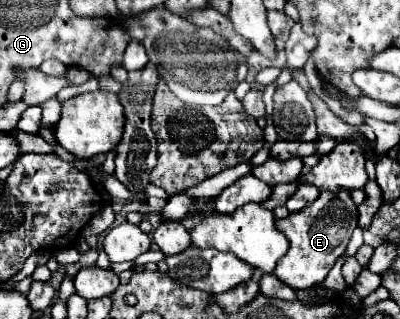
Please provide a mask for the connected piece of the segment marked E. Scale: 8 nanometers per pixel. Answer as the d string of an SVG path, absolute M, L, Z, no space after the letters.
M321 191L313 205L299 213L291 213L285 219L279 219L275 225L287 237L289 251L279 259L273 275L279 281L285 281L285 285L291 289L311 289L325 281L335 261L345 253L351 233L357 227L357 205L351 201L349 191L341 191L337 195Z

